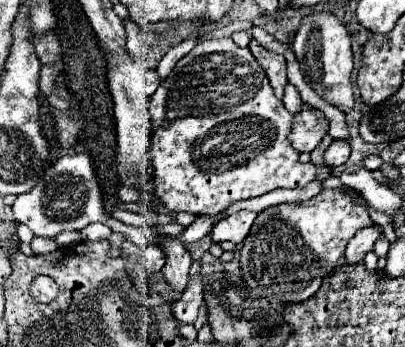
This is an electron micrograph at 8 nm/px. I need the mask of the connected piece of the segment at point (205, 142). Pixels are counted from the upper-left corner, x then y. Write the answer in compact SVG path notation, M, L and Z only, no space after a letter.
M222 38L222 40L206 40L196 44L184 58L180 58L174 66L174 70L166 76L164 82L160 82L158 90L154 92L150 104L150 120L152 120L152 140L150 140L150 156L152 156L152 168L154 168L154 184L156 184L156 196L166 204L166 208L174 212L190 212L194 216L202 214L218 214L220 210L228 208L230 204L238 200L248 200L260 194L266 194L276 188L300 188L308 182L314 180L316 176L316 166L302 164L298 160L298 152L292 148L288 140L288 132L292 130L292 114L284 108L282 100L278 100L270 88L270 82L262 70L262 66L256 62L252 52L248 48L240 48L234 44L232 38Z

